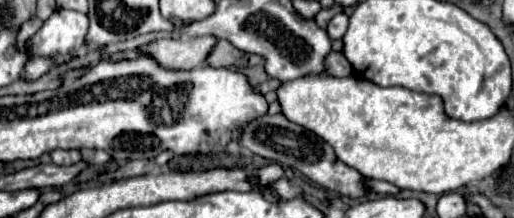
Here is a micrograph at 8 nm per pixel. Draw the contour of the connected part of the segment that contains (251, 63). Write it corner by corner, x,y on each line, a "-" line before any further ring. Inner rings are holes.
219,39
215,49
209,53
205,65
211,67
235,67
235,69
245,69
245,67
255,67
259,65
263,59
259,55
249,55
243,53
239,49
235,49
229,41

